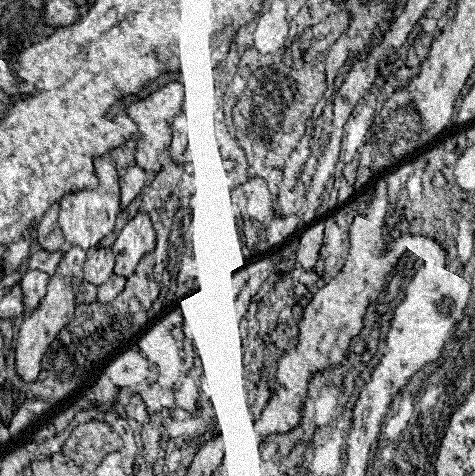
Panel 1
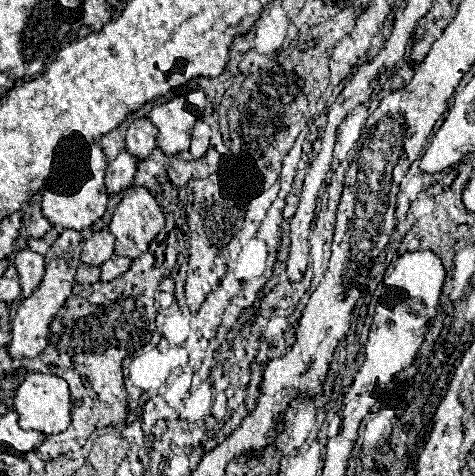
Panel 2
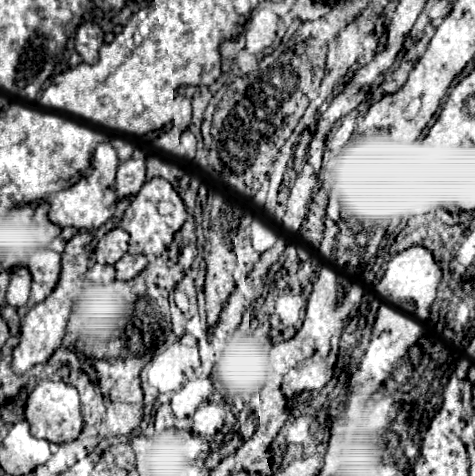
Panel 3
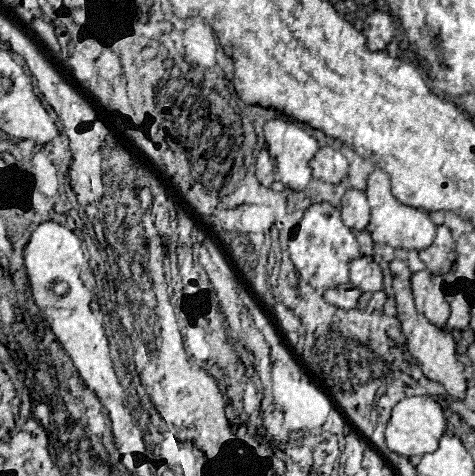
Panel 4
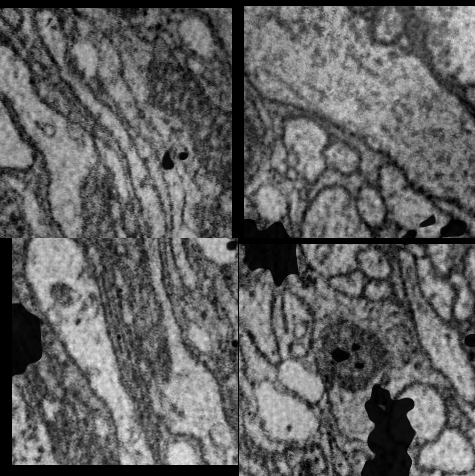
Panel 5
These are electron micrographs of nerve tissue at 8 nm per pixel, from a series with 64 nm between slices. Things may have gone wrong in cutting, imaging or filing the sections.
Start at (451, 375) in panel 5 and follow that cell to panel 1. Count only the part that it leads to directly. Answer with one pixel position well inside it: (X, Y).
(57, 310)

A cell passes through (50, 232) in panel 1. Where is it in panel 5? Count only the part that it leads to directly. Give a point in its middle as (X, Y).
(447, 249)

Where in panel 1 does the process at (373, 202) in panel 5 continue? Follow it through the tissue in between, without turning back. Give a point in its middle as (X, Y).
(132, 183)

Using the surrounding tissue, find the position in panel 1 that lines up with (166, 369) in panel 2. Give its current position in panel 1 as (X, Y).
(150, 366)

